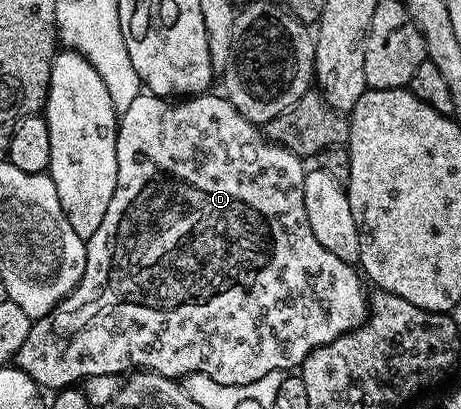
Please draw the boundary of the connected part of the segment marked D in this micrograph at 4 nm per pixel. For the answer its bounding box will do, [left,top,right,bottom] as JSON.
[16,92,368,392]

